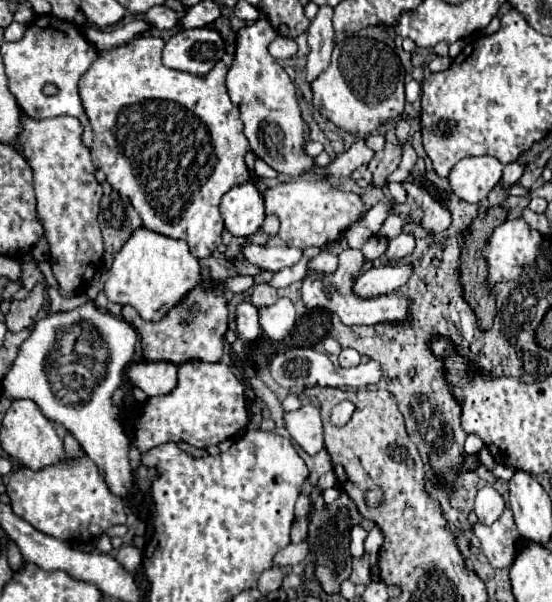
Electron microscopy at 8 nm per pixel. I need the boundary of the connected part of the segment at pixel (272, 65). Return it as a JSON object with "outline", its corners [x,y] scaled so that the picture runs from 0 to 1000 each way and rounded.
{"outline":[[[469,28],[458,42],[440,45],[429,55],[429,88],[411,121],[415,161],[437,188],[437,201],[444,208],[444,228],[451,231],[455,251],[516,294],[542,294],[553,291],[556,284],[582,287],[585,294],[636,294],[647,274],[661,274],[665,261],[676,261],[676,251],[661,241],[661,234],[650,234],[621,257],[614,257],[600,274],[578,277],[567,271],[567,261],[560,261],[549,251],[553,238],[560,234],[560,208],[553,204],[545,181],[538,174],[534,141],[513,118],[513,111],[502,108],[502,101],[484,85],[484,75],[498,61],[502,55],[480,28]]]}

